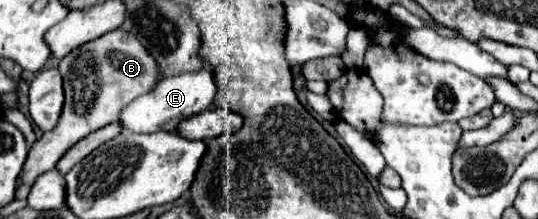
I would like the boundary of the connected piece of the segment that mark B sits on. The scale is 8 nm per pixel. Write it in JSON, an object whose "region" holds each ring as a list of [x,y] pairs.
{"region":[[[114,29],[74,51],[70,51],[58,65],[64,81],[64,109],[54,131],[44,133],[30,149],[26,163],[18,175],[20,185],[32,185],[38,175],[54,169],[58,159],[88,133],[116,123],[118,113],[138,95],[150,91],[158,81],[158,69],[140,41],[122,29]]]}

